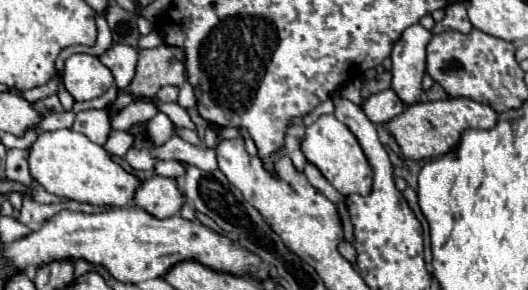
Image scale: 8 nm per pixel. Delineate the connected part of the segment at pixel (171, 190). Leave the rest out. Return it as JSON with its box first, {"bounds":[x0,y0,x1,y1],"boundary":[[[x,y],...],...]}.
{"bounds":[133,176,183,218],"boundary":[[[153,176],[145,180],[137,188],[133,200],[139,208],[147,210],[155,218],[175,216],[183,206],[181,192],[177,190],[177,182],[173,178],[161,178],[161,176]]]}

